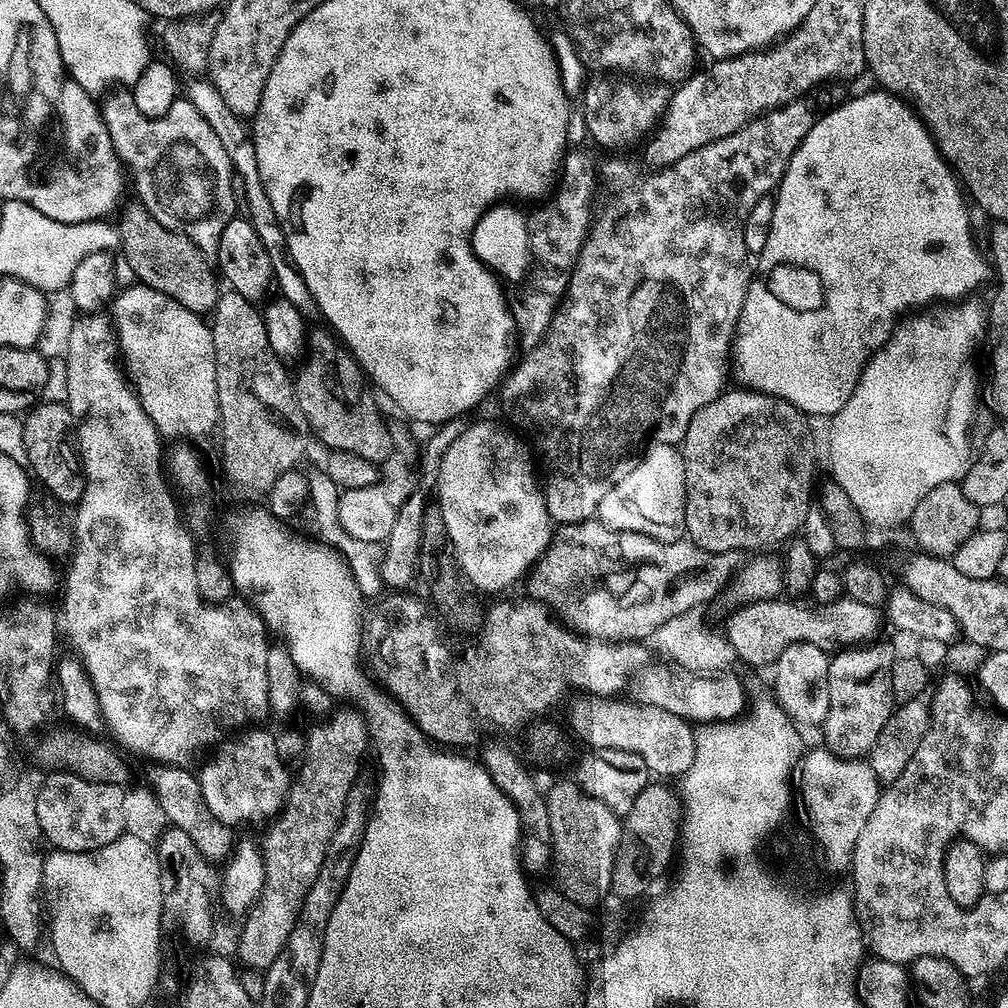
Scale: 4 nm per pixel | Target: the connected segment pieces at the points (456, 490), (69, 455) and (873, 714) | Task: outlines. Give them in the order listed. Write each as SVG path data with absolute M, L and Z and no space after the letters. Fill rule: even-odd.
M471 424L465 427L464 433L450 445L450 450L442 457L442 466L440 467L440 477L436 483L435 499L442 510L442 519L446 522L446 530L450 534L452 543L452 555L456 558L456 563L460 565L460 571L463 579L469 585L472 584L480 592L500 592L503 588L508 588L511 584L516 584L520 579L527 577L533 571L534 565L549 548L554 531L554 522L546 510L546 502L542 491L541 481L538 479L538 468L534 463L534 452L531 447L515 431L507 427L499 428L496 424Z
M39 403L23 421L26 462L32 466L31 475L40 479L41 486L48 490L47 495L53 501L64 506L79 504L84 493L84 474L76 446L76 419L70 414L67 403Z
M868 642L837 651L829 662L830 708L822 725L827 749L846 759L864 758L894 711L892 668L898 653L888 644Z

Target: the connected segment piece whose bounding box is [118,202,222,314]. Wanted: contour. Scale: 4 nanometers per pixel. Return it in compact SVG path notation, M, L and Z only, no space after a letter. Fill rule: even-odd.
M127 204L123 205L119 213L118 252L130 264L136 280L174 298L174 302L186 306L186 310L201 314L211 313L221 296L222 284L218 279L217 269L210 263L206 253L184 232L175 232L162 226L162 222L158 222L158 218L154 218L143 204Z

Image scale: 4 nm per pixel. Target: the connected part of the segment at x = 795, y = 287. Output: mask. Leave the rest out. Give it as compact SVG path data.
M875 90L876 92L864 92L861 96L845 99L843 104L837 104L836 107L828 109L823 116L817 120L814 127L810 130L810 134L806 134L806 138L802 138L802 142L798 146L798 150L794 150L794 158L790 158L790 162L786 166L786 174L780 179L780 186L774 193L775 204L773 222L770 226L770 234L767 239L765 249L758 255L758 262L754 268L754 275L751 284L748 285L748 293L746 294L746 302L742 306L742 314L740 321L736 327L736 338L734 341L734 376L741 380L745 389L753 392L765 392L771 396L782 398L786 402L790 402L799 412L803 412L809 418L815 416L825 416L831 418L842 410L842 406L846 406L846 402L850 402L850 396L854 394L860 379L864 374L864 368L867 367L869 360L875 355L876 351L891 338L893 332L896 331L901 323L900 316L907 314L911 308L920 308L923 304L928 304L931 300L954 300L950 302L960 302L965 299L963 297L967 292L972 292L975 288L980 288L984 284L984 279L990 276L990 260L987 255L976 245L976 236L972 233L972 216L968 213L970 209L969 201L966 199L965 189L962 187L962 181L956 174L951 164L944 159L936 140L928 131L927 125L924 124L919 113L908 103L907 100L894 96L890 92L883 90Z

